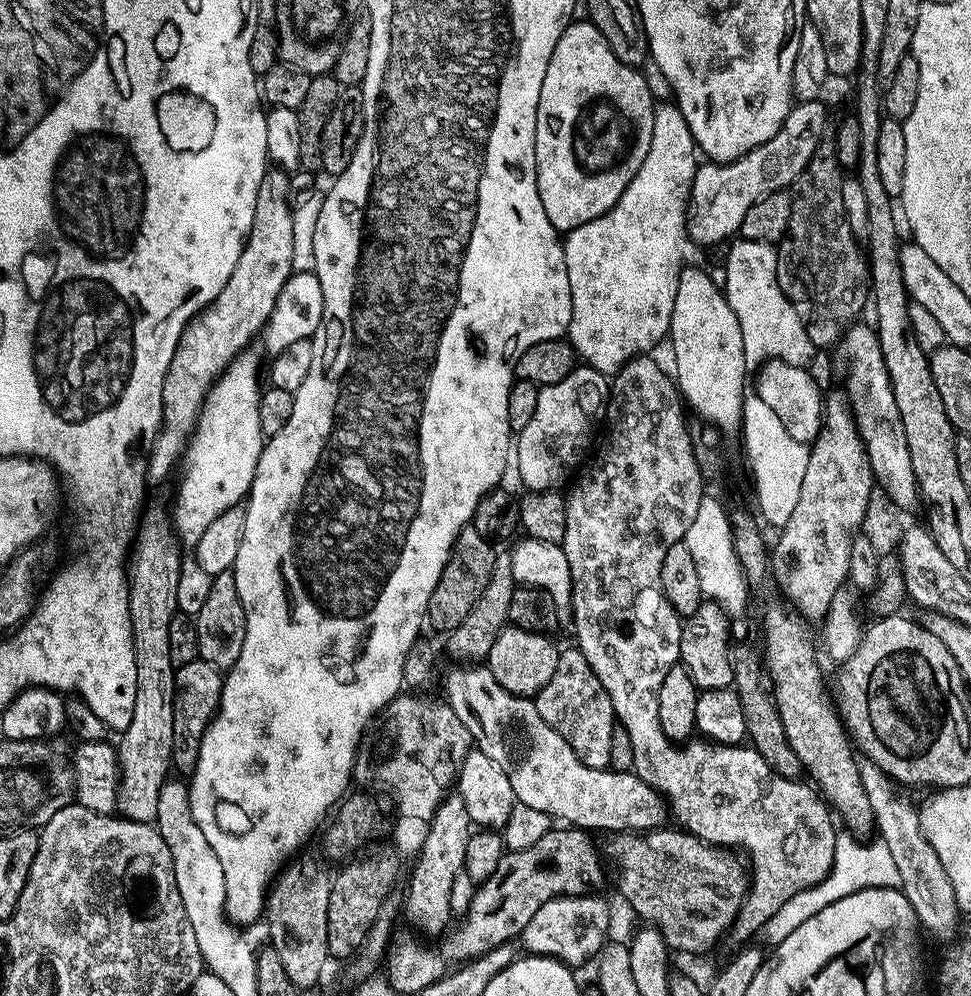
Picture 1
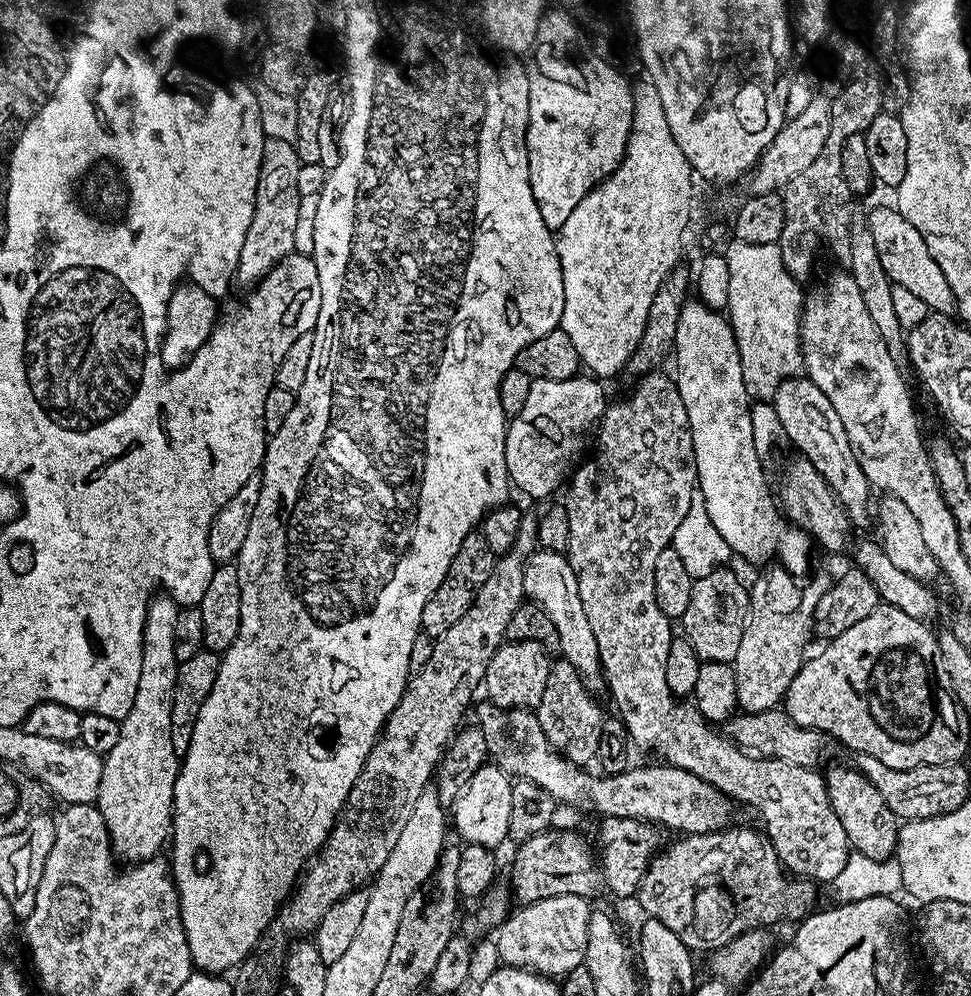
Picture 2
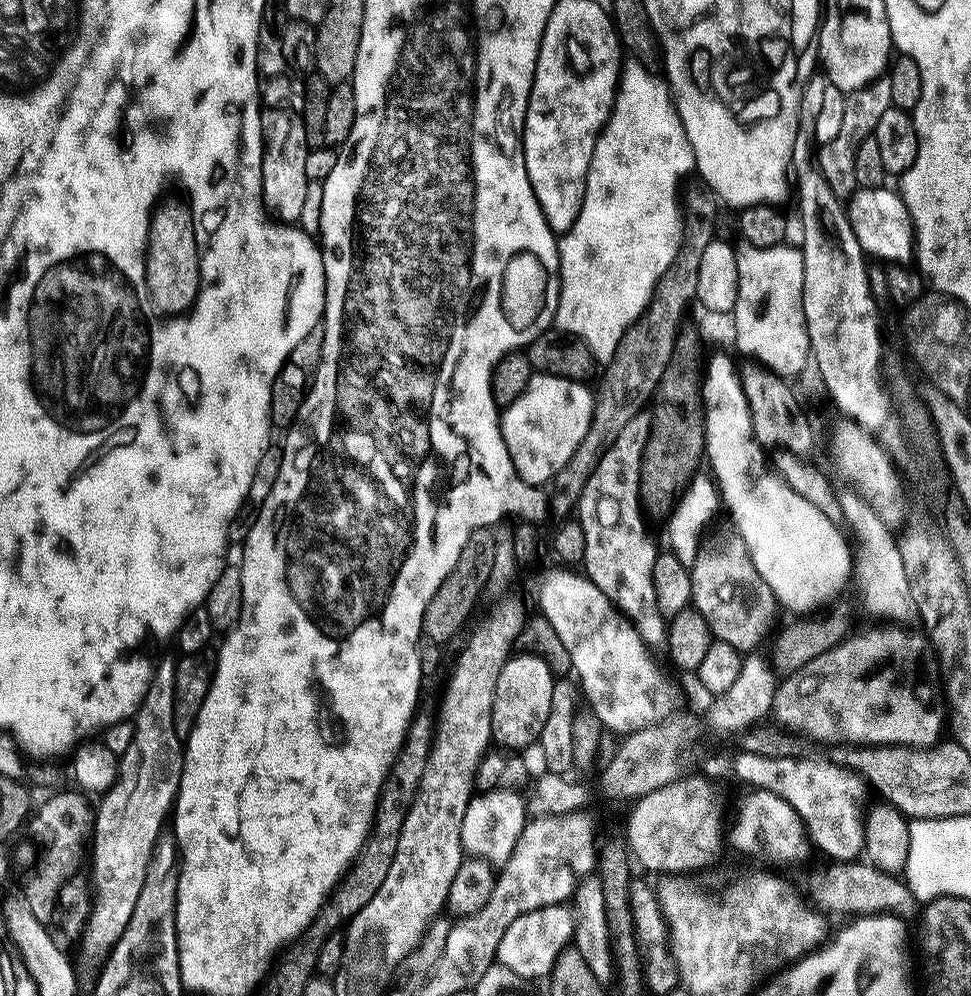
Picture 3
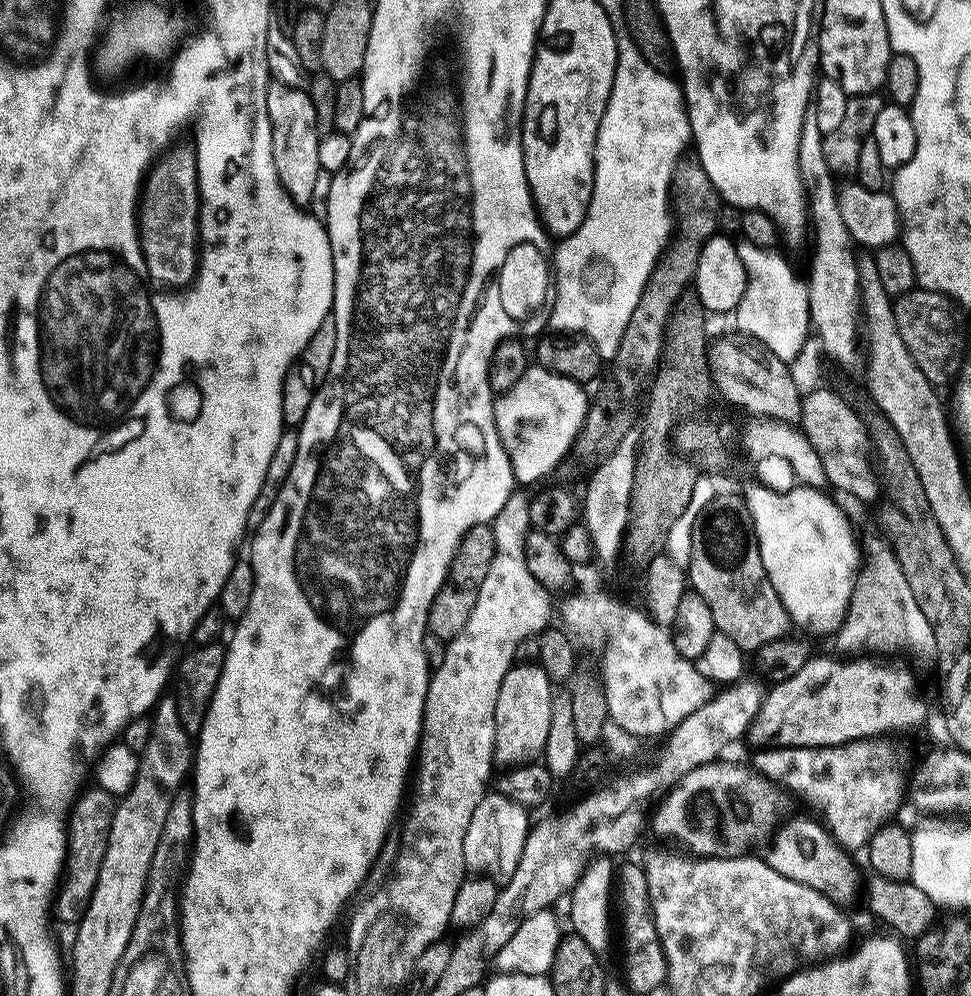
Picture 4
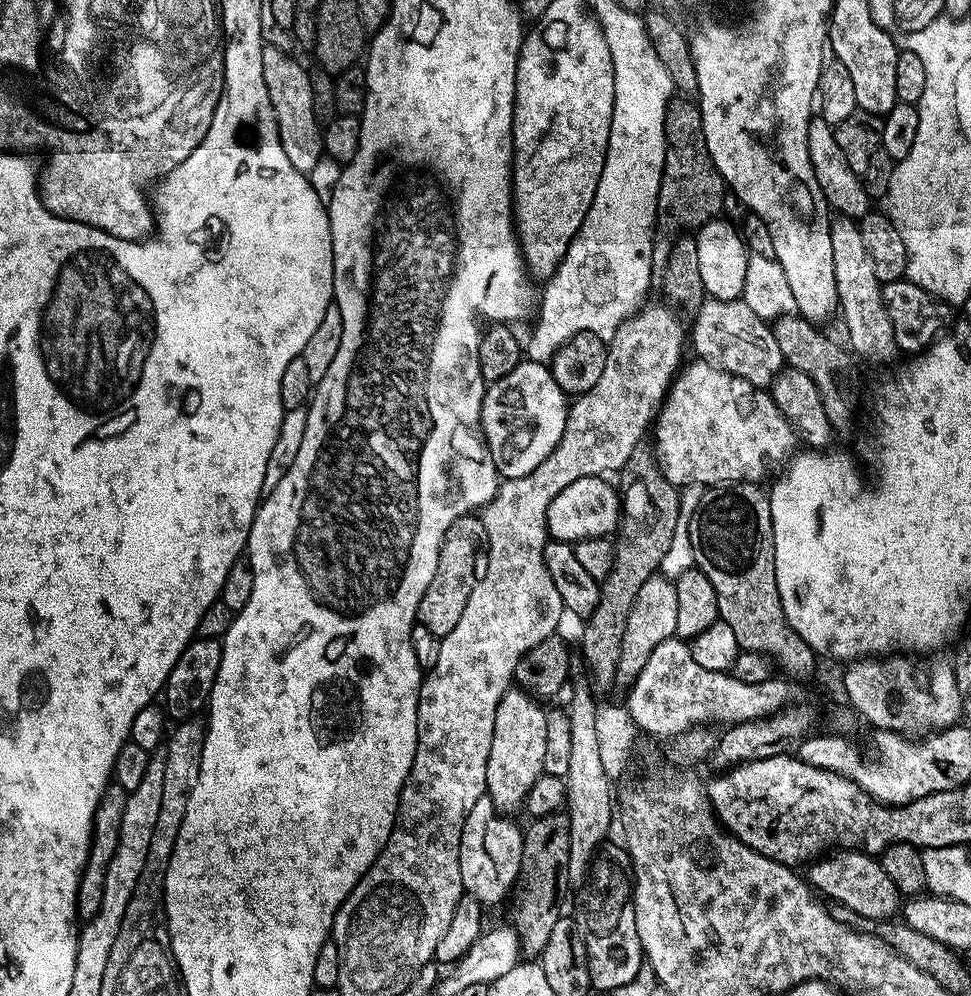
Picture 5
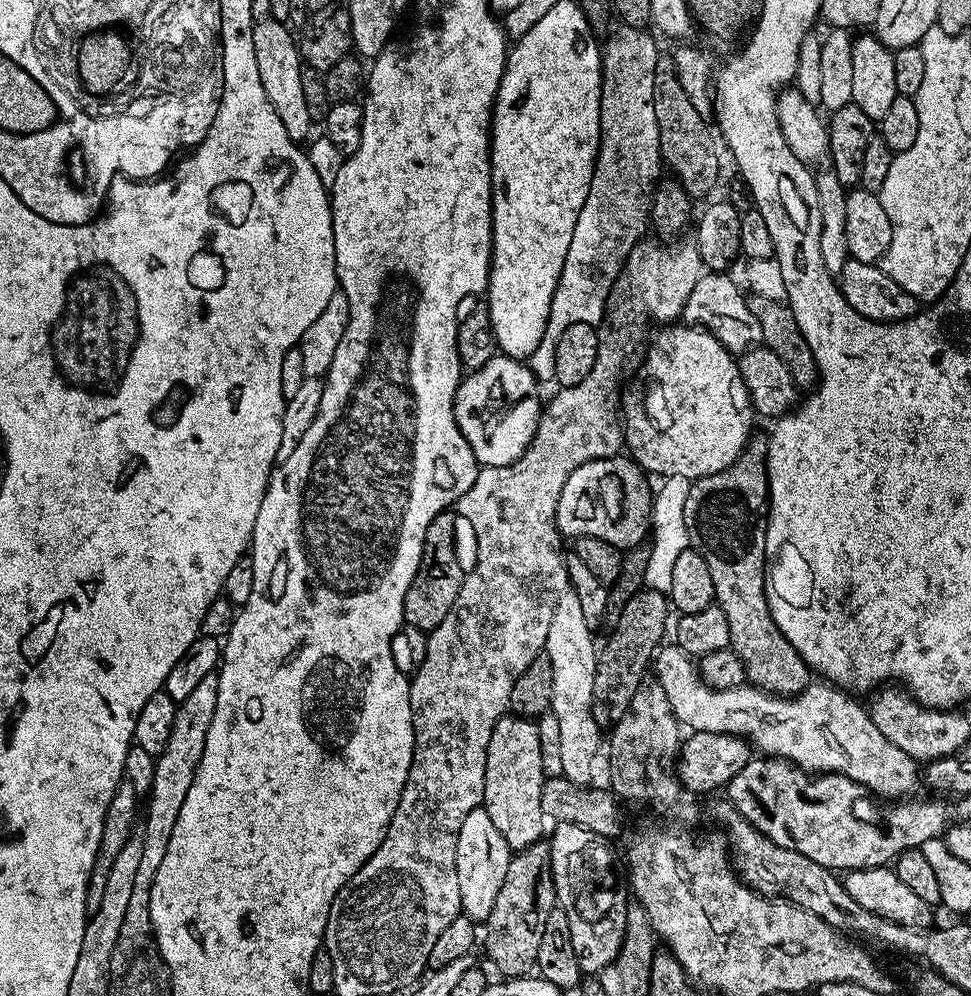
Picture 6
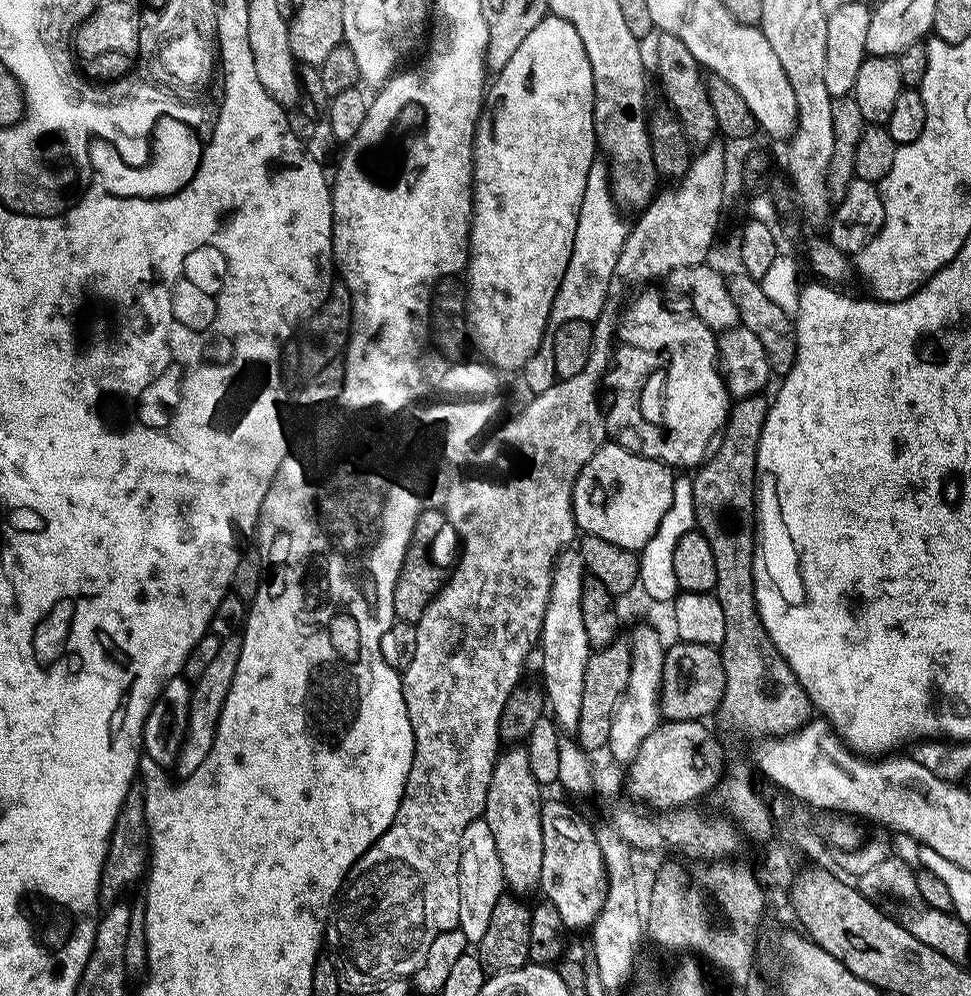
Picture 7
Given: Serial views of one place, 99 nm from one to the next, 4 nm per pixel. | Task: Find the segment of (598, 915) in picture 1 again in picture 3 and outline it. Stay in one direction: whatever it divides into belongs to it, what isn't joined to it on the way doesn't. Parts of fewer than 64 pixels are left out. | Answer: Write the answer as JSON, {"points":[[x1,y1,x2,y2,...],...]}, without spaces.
{"points":[[563,903,524,912,510,924,506,936,500,940,496,951,497,963,510,968,519,979,543,979,551,972,558,954,571,943,574,935,575,915]]}

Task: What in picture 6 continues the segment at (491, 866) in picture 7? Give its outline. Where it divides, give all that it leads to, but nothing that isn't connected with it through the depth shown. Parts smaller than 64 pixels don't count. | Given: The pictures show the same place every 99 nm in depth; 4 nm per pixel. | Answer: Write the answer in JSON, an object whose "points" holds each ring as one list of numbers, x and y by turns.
{"points":[[481,806,466,814,466,822,462,822,462,830,458,834,458,894,460,910,474,922,483,922,490,918,490,910,494,910,494,898,498,898,498,890,502,890,502,878,506,878,506,866,513,858,506,838,498,834,494,822,490,822,490,814]]}

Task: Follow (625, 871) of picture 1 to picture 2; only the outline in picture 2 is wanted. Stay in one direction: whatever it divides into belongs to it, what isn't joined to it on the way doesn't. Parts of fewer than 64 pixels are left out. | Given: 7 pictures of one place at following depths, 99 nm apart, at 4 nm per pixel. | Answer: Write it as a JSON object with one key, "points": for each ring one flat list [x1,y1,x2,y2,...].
{"points":[[729,826,719,832,703,832,697,836,684,834,669,848,667,845,653,856,640,883,638,901,641,910,645,912,643,915,672,930,693,954,717,952,743,932,756,930,759,924,803,920,813,911,817,885,789,875,767,836,757,829,756,832,752,828]]}

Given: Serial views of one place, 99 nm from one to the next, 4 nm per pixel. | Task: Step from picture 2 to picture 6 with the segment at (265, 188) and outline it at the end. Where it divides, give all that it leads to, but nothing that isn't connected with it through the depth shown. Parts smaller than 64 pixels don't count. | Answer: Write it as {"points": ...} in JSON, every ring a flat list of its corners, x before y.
{"points":[[271,18,257,20,254,26,254,58,258,61,262,90,266,90,270,106,274,106,274,114,282,118,282,126,286,126,286,134,290,134,292,140,304,142,309,139,308,131,314,128,314,121,310,118,310,110,306,110,306,98,302,94,302,57,298,40,288,33,288,28,287,23]]}

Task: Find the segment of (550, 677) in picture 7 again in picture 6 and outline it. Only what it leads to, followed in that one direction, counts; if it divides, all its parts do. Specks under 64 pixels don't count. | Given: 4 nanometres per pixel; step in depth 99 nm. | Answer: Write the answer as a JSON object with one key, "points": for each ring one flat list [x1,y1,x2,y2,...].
{"points":[[571,588,561,589,555,600,554,615,544,643,544,655,550,658,550,666,554,671,550,711,558,720,558,731,561,734,563,775,581,786,593,781,594,760,600,746,600,725,592,714,592,706,596,702,593,688,598,655,597,645,594,646,592,638,594,632,585,623,578,594]]}

